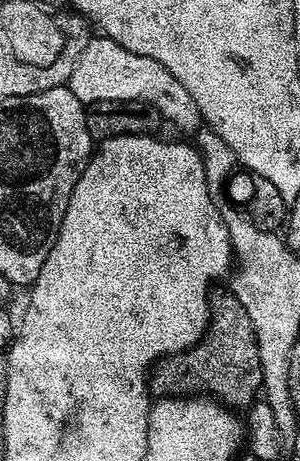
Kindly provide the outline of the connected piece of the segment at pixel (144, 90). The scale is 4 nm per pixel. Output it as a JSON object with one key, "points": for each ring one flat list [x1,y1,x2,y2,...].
{"points":[[103,34,93,35,89,39,66,87,72,91,74,98,78,98,86,106,115,100,141,100,155,106,167,123,169,120,189,134,195,133,202,124,198,102,190,98,186,86,182,86,182,82,178,82,178,78,174,78,174,74,170,74,170,70,166,70,162,62,134,54,126,50,126,46,118,46,118,42]]}

